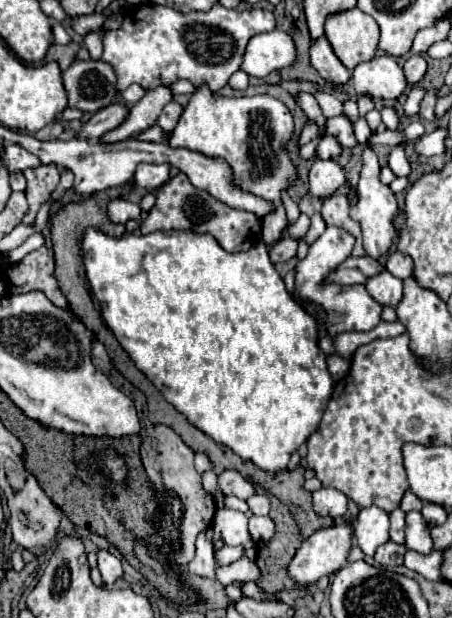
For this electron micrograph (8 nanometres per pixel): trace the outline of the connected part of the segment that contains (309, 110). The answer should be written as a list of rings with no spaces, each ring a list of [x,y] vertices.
[[[306,91],[296,93],[296,103],[302,107],[306,117],[320,123],[320,127],[322,127],[322,123],[326,123],[326,117],[322,115],[322,109],[320,109],[320,105],[318,105],[318,101],[316,101],[316,97],[312,93],[306,93]]]

